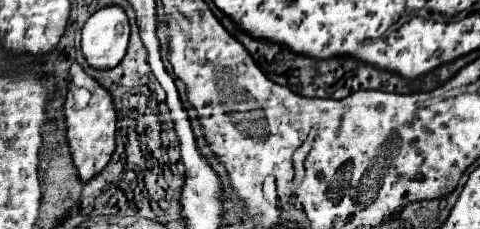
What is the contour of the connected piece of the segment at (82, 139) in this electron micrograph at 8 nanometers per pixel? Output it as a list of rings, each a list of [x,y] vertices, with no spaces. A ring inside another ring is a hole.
[[[74,62],[70,68],[70,82],[72,86],[84,86],[92,92],[90,104],[82,110],[74,108],[74,94],[68,92],[64,110],[66,110],[66,126],[68,126],[68,144],[70,144],[70,152],[72,152],[72,160],[78,168],[78,176],[82,182],[90,180],[92,176],[96,176],[98,172],[104,170],[104,166],[110,162],[110,156],[114,152],[116,146],[116,122],[118,122],[118,112],[114,108],[112,102],[112,94],[100,86],[90,74],[84,72],[84,68]]]

